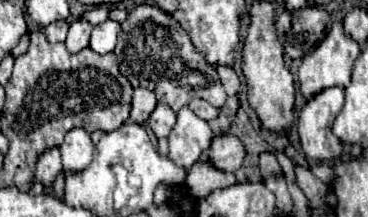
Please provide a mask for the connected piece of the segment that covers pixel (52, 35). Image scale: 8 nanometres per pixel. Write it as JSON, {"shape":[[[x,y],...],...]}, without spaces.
{"shape":[[[58,20],[58,22],[48,24],[44,28],[44,32],[46,32],[46,38],[50,42],[64,42],[66,40],[66,34],[68,34],[68,28],[70,28],[70,24],[66,20]]]}

